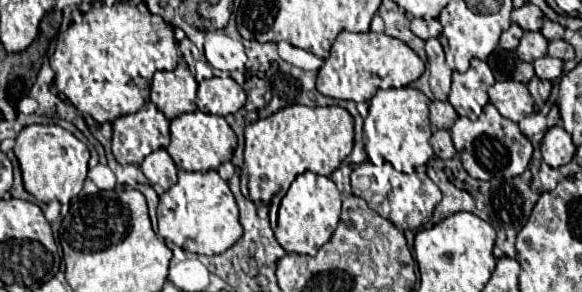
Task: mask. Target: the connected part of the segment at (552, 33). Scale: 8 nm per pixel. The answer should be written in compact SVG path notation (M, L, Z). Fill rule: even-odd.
M545 20L545 26L543 26L541 34L543 34L547 40L559 40L559 38L563 38L563 34L565 34L565 28L563 28L561 24L557 24L557 22Z

